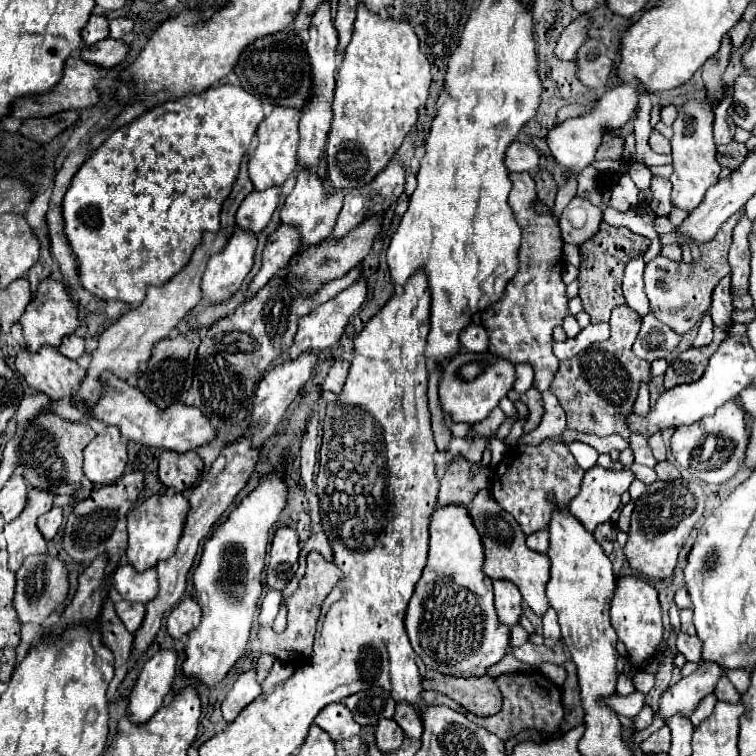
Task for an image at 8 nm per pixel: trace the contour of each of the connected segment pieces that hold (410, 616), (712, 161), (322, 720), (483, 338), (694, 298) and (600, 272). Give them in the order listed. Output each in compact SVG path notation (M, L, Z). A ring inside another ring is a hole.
M438 506L430 518L430 552L428 564L406 610L406 632L414 652L424 664L436 672L450 676L484 676L486 670L498 664L510 650L510 628L502 624L494 610L492 580L484 574L484 548L480 534L472 526L464 506Z
M686 100L682 108L678 108L678 118L674 122L674 138L672 138L672 206L680 210L694 210L704 198L706 190L714 186L719 179L721 166L716 162L716 144L712 138L712 122L714 112L706 100Z
M344 702L324 706L324 710L316 716L316 724L326 730L334 742L362 732L362 726L352 718L352 712L344 706Z
M468 324L460 332L460 344L470 352L486 352L488 350L488 334L480 324Z
M742 212L728 218L726 224L718 230L718 234L710 242L700 246L700 254L702 254L700 262L692 262L692 264L672 262L672 260L664 258L662 254L658 254L654 260L650 260L646 264L644 292L646 292L648 300L650 300L650 310L662 324L670 326L676 334L686 334L688 330L692 330L696 326L696 322L710 308L712 290L730 272L728 246L732 242L732 230L734 230L734 224L740 218L740 214Z
M606 222L600 224L600 230L594 238L590 238L580 246L580 254L582 254L580 276L578 276L580 298L584 304L584 310L590 314L590 324L608 322L612 308L624 304L624 296L620 290L624 266L628 264L628 258L632 258L632 254L640 254L640 250L646 250L646 248L648 248L648 240L644 236L634 234L632 230L622 226L618 228L610 226Z

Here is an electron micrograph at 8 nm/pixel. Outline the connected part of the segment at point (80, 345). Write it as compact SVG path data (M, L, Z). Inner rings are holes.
M46 278L46 280L40 282L40 286L36 290L36 296L26 306L26 310L20 318L20 326L22 326L22 334L24 334L24 340L26 340L26 348L30 352L38 352L42 346L48 344L48 346L54 346L54 348L60 346L58 350L70 360L76 360L84 354L84 338L78 336L78 334L72 334L80 326L80 322L78 322L78 304L68 294L64 284L60 284L52 278Z

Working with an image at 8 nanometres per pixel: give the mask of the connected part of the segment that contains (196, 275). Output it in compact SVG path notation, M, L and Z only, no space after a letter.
M248 154L242 158L240 164L240 172L238 178L232 186L232 194L226 198L224 206L222 206L222 214L220 214L220 230L218 232L204 232L202 242L196 246L190 262L184 266L184 270L180 270L176 276L172 276L168 282L164 282L162 286L150 286L146 292L146 300L126 312L124 316L120 316L112 326L108 326L100 336L98 336L98 348L92 352L92 364L88 368L88 378L84 378L82 386L80 386L80 398L92 398L92 394L96 394L96 390L100 390L100 374L110 370L114 372L118 378L128 378L132 374L138 374L138 366L140 362L146 362L152 354L154 344L160 338L166 338L176 326L178 322L202 300L202 290L200 290L200 280L202 280L202 272L206 268L206 262L212 254L218 254L224 250L228 238L234 232L234 216L238 206L242 204L242 200L254 190L252 182L248 178L246 172L246 164L248 164Z

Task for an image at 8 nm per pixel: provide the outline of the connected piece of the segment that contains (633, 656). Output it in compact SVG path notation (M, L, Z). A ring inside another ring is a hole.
M620 576L620 578L616 578L616 590L614 590L610 604L612 604L610 620L618 634L618 640L626 644L628 658L630 658L632 666L642 670L656 656L654 652L658 650L658 646L662 642L662 634L664 634L656 588L640 576Z

